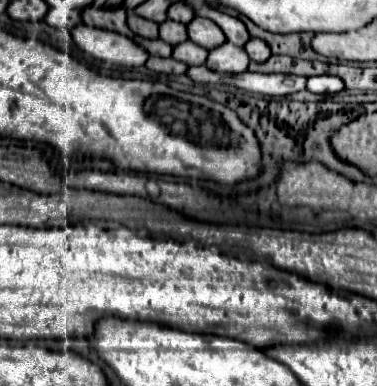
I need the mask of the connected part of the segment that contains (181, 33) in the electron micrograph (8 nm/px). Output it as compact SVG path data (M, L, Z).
M165 20L163 24L159 24L159 38L171 46L177 46L181 42L187 40L187 30L183 24L173 22L173 20Z

